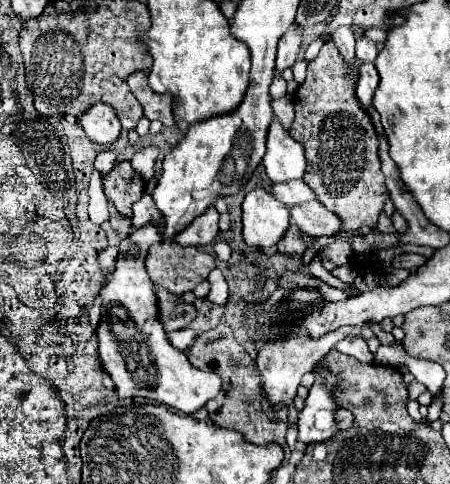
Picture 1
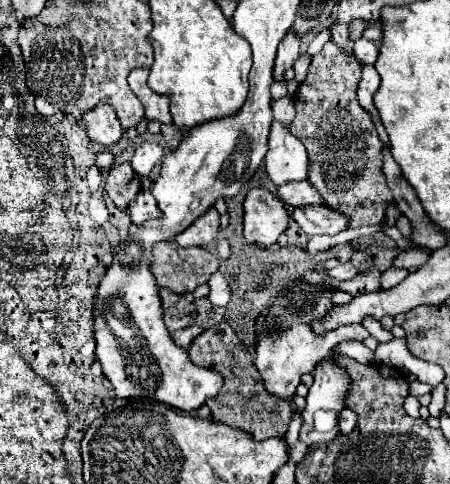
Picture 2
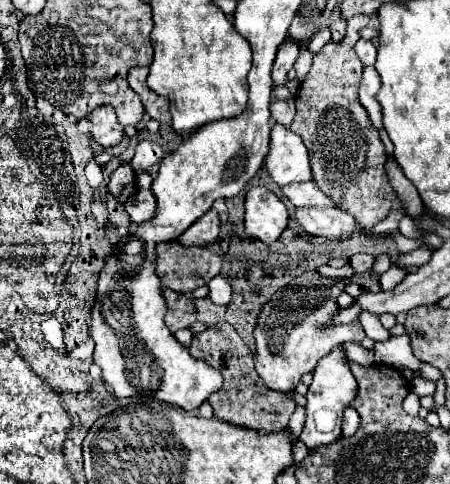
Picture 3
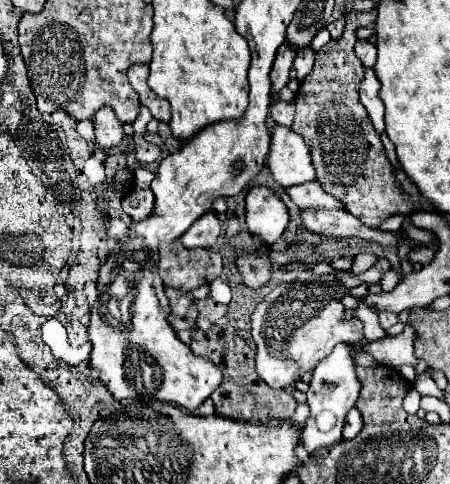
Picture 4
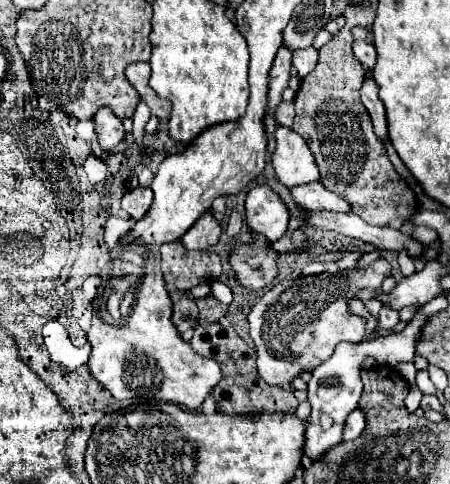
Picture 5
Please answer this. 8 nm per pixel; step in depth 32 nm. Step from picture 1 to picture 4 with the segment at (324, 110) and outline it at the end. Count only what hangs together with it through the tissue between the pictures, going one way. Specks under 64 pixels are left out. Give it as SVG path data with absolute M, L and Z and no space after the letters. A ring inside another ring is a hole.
M360 12L346 16L344 34L338 40L330 40L318 54L312 72L304 78L298 90L296 118L290 130L300 134L310 148L312 164L316 170L316 182L342 202L344 210L354 214L364 226L378 226L392 214L410 216L408 196L400 196L396 182L392 180L392 164L384 154L382 140L372 128L364 106L358 100L360 76L364 66L354 54L356 28L368 26L376 20L374 12Z

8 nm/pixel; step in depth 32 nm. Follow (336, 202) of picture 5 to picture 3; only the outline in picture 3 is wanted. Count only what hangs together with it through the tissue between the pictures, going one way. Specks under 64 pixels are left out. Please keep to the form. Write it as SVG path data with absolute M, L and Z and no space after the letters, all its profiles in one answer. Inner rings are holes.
M300 182L300 184L288 184L282 186L282 196L288 198L296 208L306 208L306 206L318 206L318 208L328 208L336 206L328 196L324 196L316 184L312 182Z

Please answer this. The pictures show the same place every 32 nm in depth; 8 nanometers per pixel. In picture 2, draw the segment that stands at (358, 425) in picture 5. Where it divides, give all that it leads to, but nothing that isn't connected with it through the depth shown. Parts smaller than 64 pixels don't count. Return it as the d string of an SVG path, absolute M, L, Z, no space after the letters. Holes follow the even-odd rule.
M344 408L338 418L340 418L340 430L342 432L352 432L352 428L356 426L356 414L352 410Z

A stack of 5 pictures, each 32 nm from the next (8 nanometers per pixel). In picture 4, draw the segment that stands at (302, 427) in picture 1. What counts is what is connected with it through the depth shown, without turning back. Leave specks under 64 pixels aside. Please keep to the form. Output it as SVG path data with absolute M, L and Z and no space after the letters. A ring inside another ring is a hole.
M338 344L330 356L318 362L310 388L308 388L308 406L310 406L310 416L306 420L306 426L300 434L300 440L308 454L314 454L318 448L332 446L342 440L342 424L344 416L350 408L354 408L356 398L360 394L360 382L356 378L354 370L356 362L350 356L350 346L348 344Z

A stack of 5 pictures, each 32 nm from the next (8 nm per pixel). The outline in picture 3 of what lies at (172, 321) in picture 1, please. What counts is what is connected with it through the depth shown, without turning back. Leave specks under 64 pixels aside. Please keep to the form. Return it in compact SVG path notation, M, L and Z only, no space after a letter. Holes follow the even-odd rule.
M162 290L162 296L168 306L164 322L172 332L190 328L196 322L196 308L194 308L192 300L188 300L186 296L180 296L178 292L172 292L172 290Z

